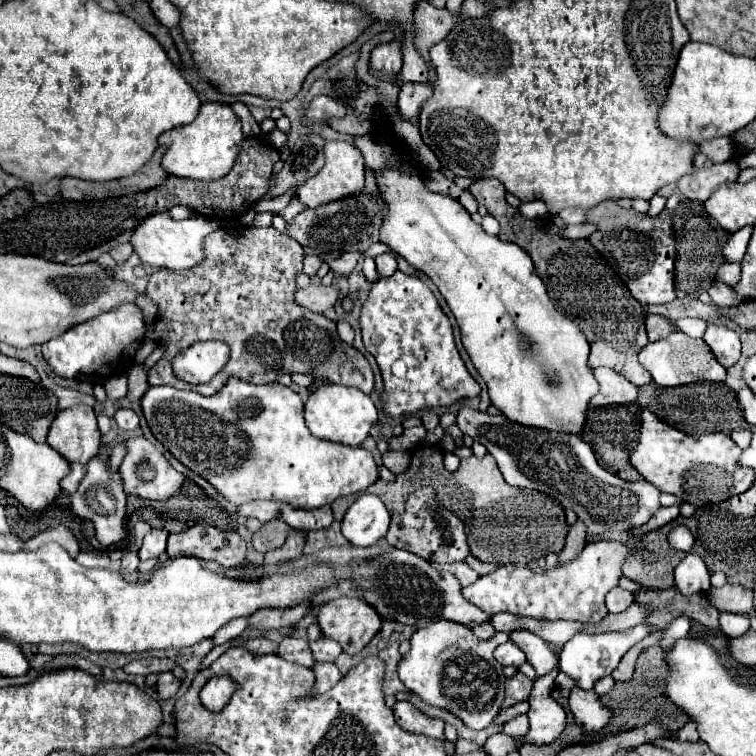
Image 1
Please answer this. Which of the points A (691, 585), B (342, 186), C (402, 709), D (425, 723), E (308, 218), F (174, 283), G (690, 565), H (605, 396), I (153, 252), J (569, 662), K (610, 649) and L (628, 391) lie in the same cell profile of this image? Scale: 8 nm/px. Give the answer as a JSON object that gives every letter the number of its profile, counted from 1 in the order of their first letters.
{"A":1,"B":2,"C":3,"D":3,"E":4,"F":5,"G":1,"H":6,"I":7,"J":8,"K":8,"L":6}

